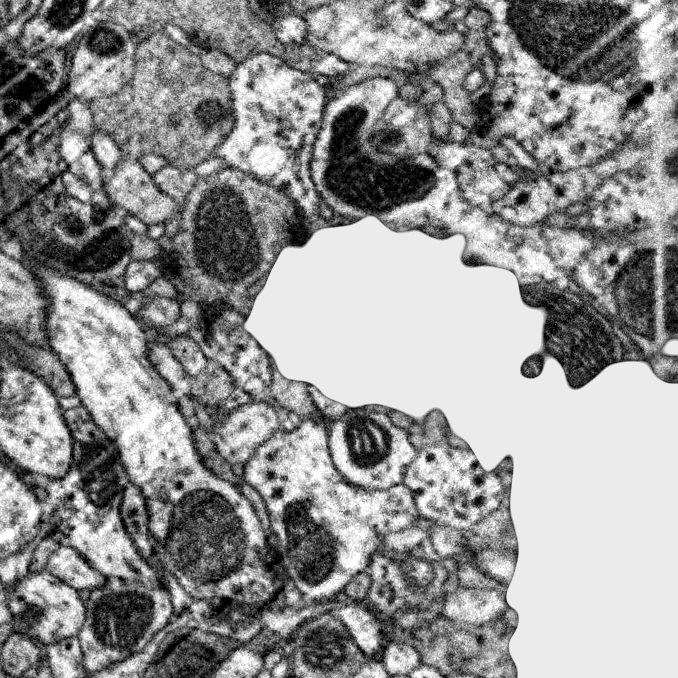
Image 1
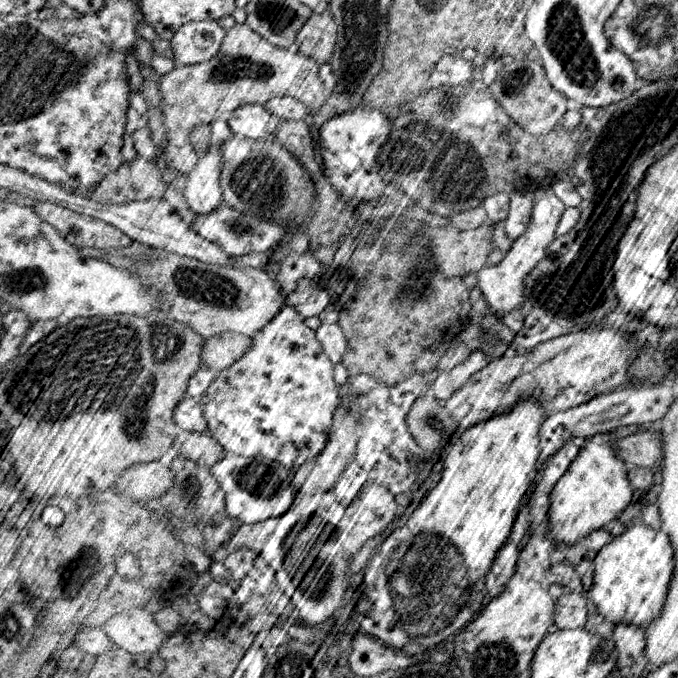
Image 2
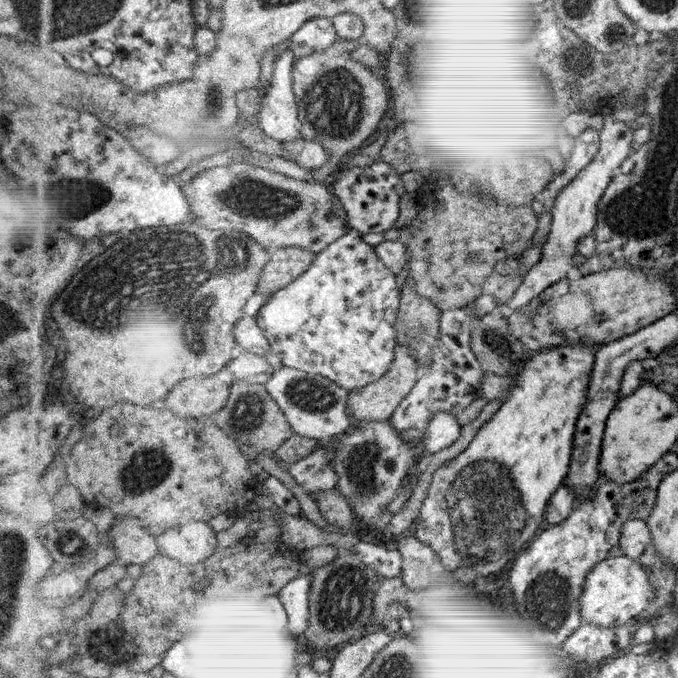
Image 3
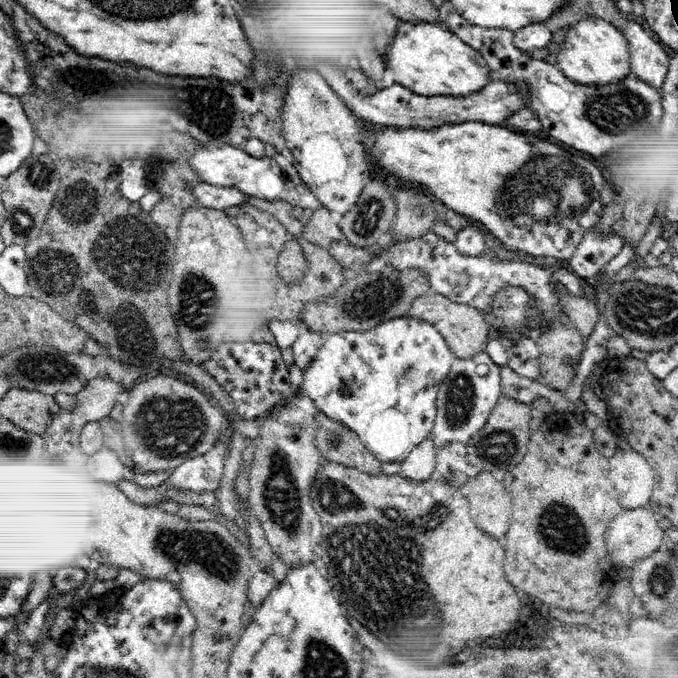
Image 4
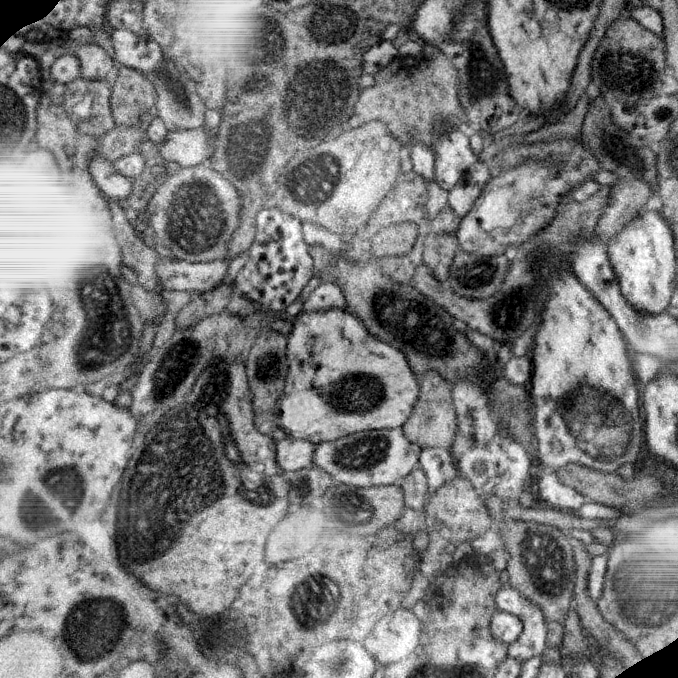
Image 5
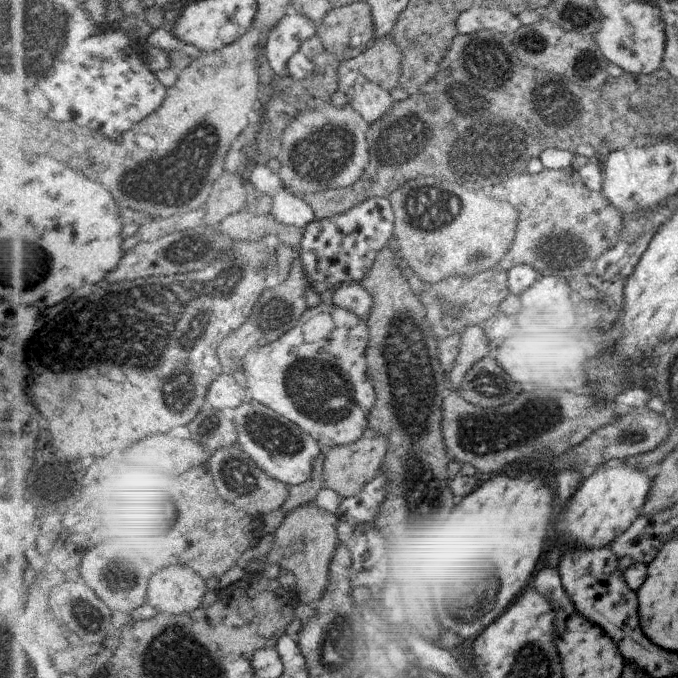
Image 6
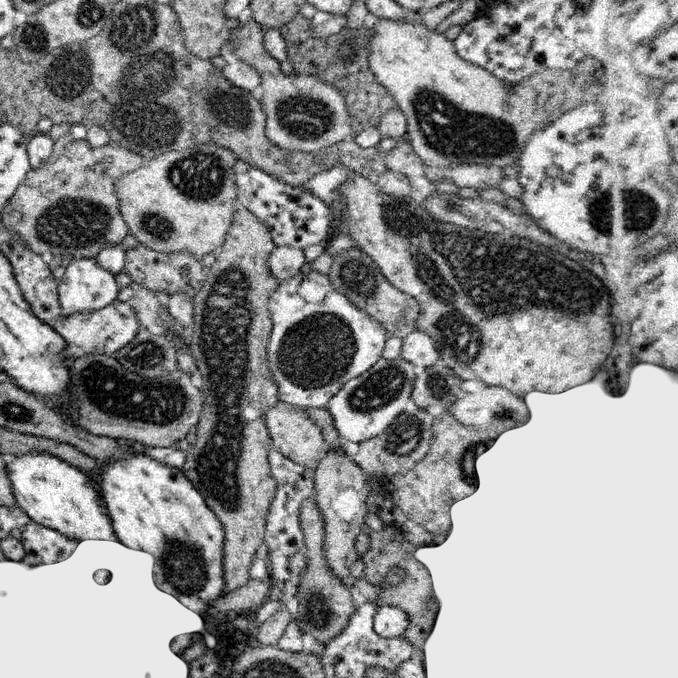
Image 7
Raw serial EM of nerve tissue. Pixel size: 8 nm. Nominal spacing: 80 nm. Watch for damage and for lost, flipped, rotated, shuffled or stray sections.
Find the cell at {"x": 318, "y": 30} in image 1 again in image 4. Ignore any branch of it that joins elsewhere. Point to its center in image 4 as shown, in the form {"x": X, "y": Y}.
{"x": 211, "y": 566}

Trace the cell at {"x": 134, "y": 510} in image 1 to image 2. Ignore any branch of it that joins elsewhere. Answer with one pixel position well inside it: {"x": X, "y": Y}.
{"x": 503, "y": 569}

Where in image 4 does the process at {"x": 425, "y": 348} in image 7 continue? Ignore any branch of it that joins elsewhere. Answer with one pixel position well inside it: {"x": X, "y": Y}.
{"x": 420, "y": 463}

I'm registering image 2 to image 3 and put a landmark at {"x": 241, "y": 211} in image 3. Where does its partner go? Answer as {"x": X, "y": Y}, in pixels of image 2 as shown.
{"x": 175, "y": 296}

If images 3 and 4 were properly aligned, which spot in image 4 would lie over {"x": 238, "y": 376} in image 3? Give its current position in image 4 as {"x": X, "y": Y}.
{"x": 457, "y": 465}

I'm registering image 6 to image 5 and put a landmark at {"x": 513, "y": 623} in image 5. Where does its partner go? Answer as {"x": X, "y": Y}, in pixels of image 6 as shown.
{"x": 273, "y": 666}

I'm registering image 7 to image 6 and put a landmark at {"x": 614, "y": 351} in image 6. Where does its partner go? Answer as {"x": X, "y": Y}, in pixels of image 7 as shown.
{"x": 26, "y": 326}

